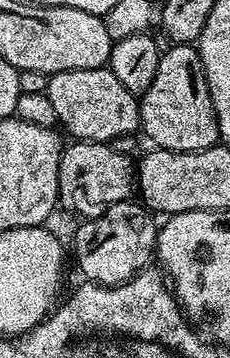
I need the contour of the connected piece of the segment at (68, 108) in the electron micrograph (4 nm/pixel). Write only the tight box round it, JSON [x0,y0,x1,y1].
[46,67,140,143]

